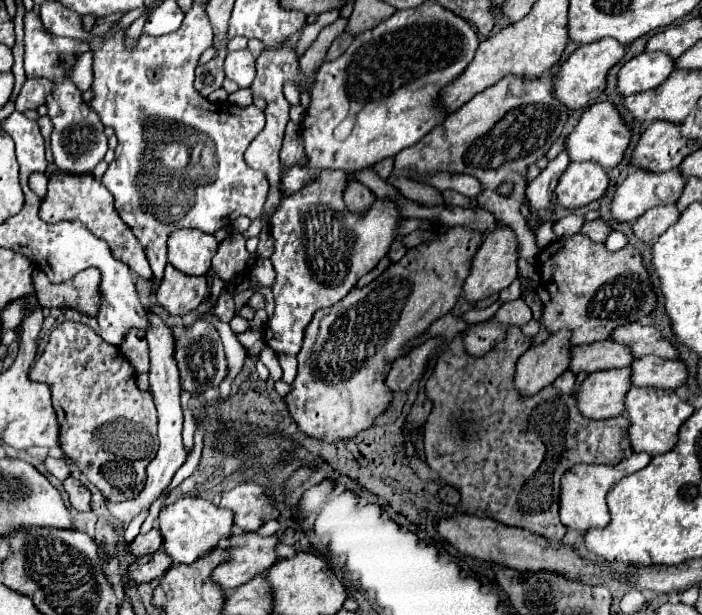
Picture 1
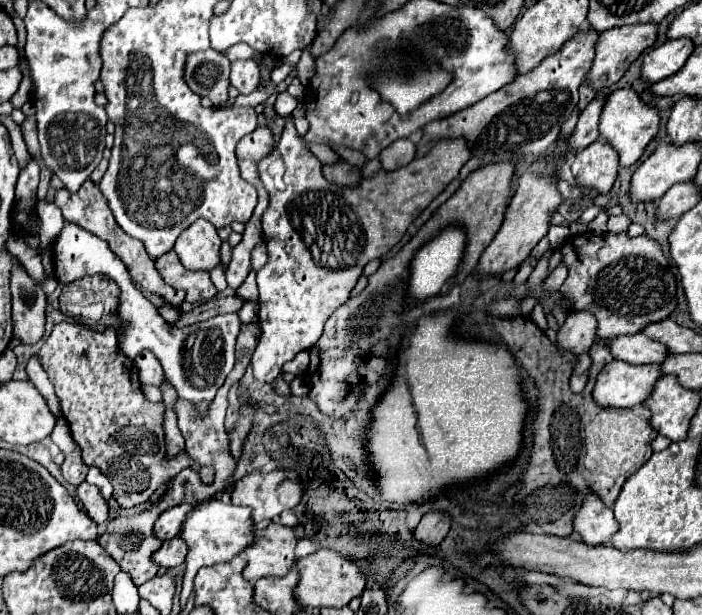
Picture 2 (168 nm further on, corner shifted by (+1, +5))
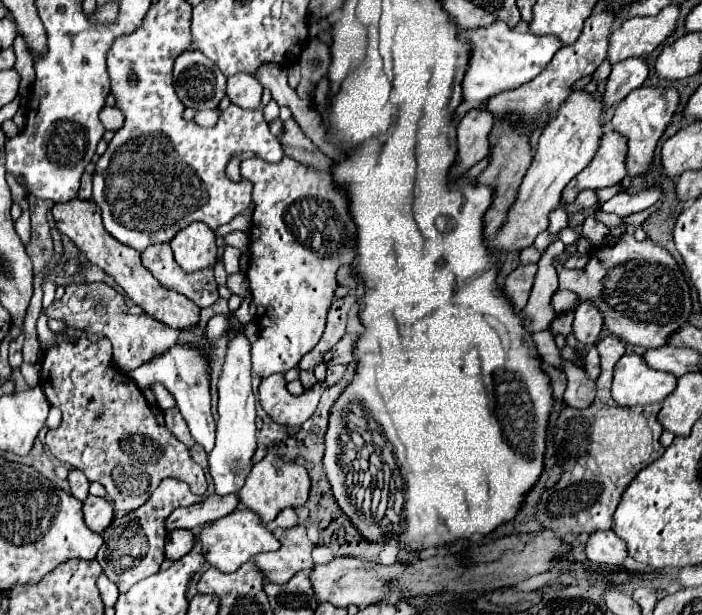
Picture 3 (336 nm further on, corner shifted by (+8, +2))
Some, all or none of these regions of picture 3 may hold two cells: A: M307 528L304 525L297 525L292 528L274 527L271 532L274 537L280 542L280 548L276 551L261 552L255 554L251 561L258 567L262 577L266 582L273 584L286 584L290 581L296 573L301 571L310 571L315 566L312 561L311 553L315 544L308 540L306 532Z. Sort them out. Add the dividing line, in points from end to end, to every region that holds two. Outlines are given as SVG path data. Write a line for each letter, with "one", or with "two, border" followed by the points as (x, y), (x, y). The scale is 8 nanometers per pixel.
A: one

